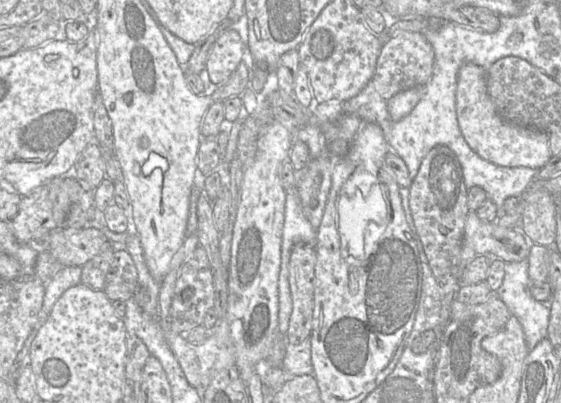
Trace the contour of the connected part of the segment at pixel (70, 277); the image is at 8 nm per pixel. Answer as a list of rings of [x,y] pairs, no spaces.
[[[80,266],[64,267],[46,284],[43,305],[40,310],[38,320],[35,324],[36,326],[34,326],[35,327],[34,330],[37,330],[35,335],[37,335],[39,329],[45,324],[46,320],[48,319],[52,311],[54,304],[62,296],[62,294],[69,288],[74,287],[81,283],[81,274],[82,267]]]

